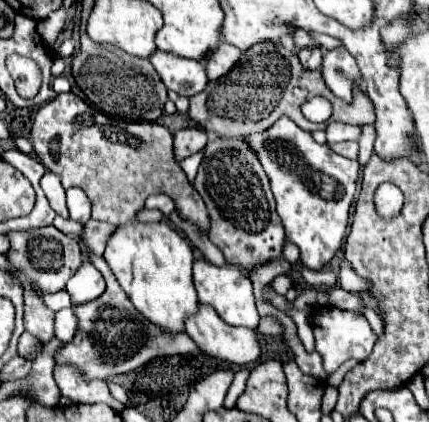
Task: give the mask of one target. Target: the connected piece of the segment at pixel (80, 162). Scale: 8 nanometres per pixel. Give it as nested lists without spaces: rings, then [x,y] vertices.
[[[60,93],[54,101],[38,109],[30,139],[36,157],[48,171],[62,179],[64,189],[80,187],[86,191],[92,203],[92,219],[126,225],[144,209],[146,197],[164,193],[174,199],[176,211],[184,221],[208,233],[210,215],[202,197],[174,161],[172,135],[166,127],[158,123],[122,121],[104,115],[74,93]]]

